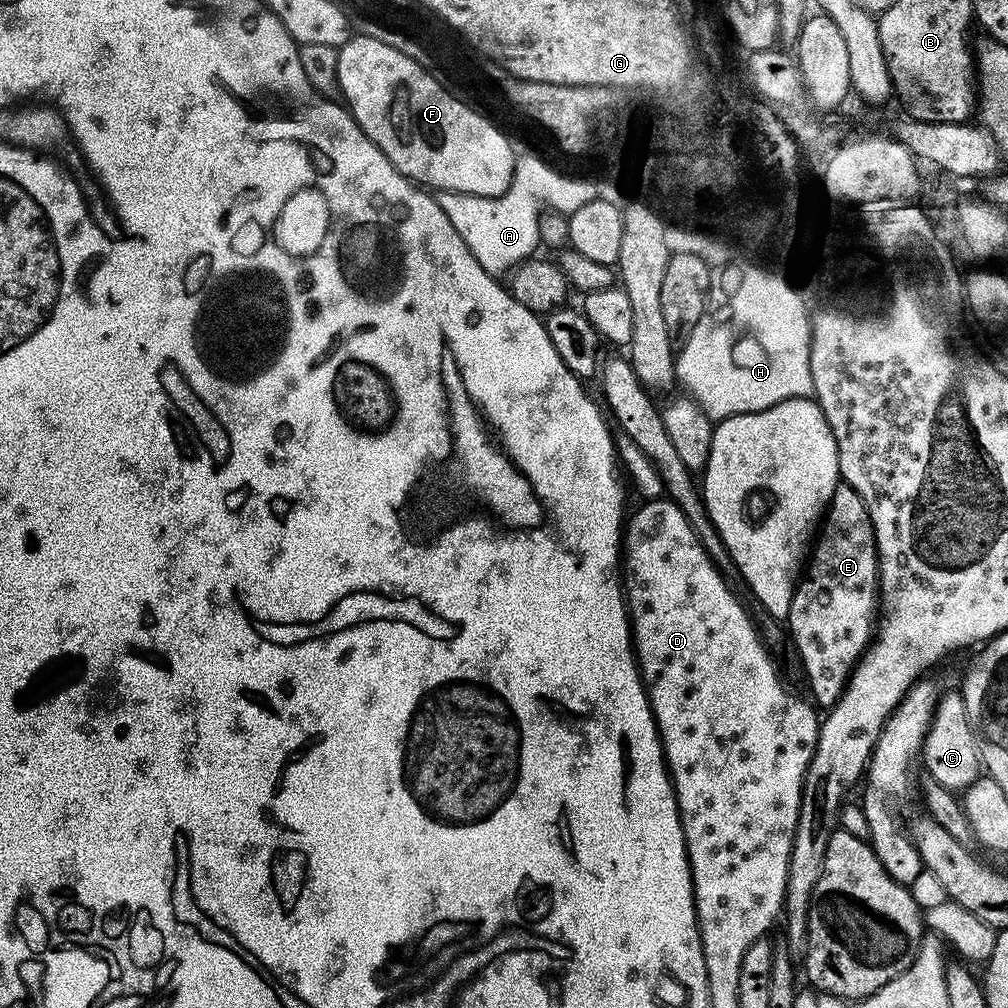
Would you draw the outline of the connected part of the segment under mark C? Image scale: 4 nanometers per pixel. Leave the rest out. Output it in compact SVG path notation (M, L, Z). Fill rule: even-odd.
M954 690L939 701L938 707L932 717L932 724L928 727L928 736L924 740L922 749L922 764L928 767L927 775L935 780L937 784L946 786L952 792L963 793L971 784L975 784L982 772L980 757L980 746L976 733L971 726L970 718L967 717L966 702L963 701L961 693Z

